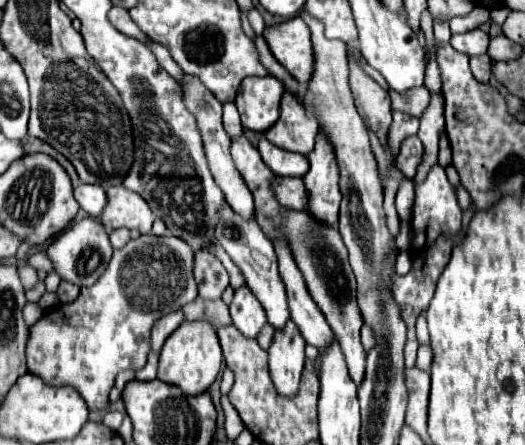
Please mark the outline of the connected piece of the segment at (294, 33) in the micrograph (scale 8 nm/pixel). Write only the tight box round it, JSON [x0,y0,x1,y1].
[264,17,314,85]

